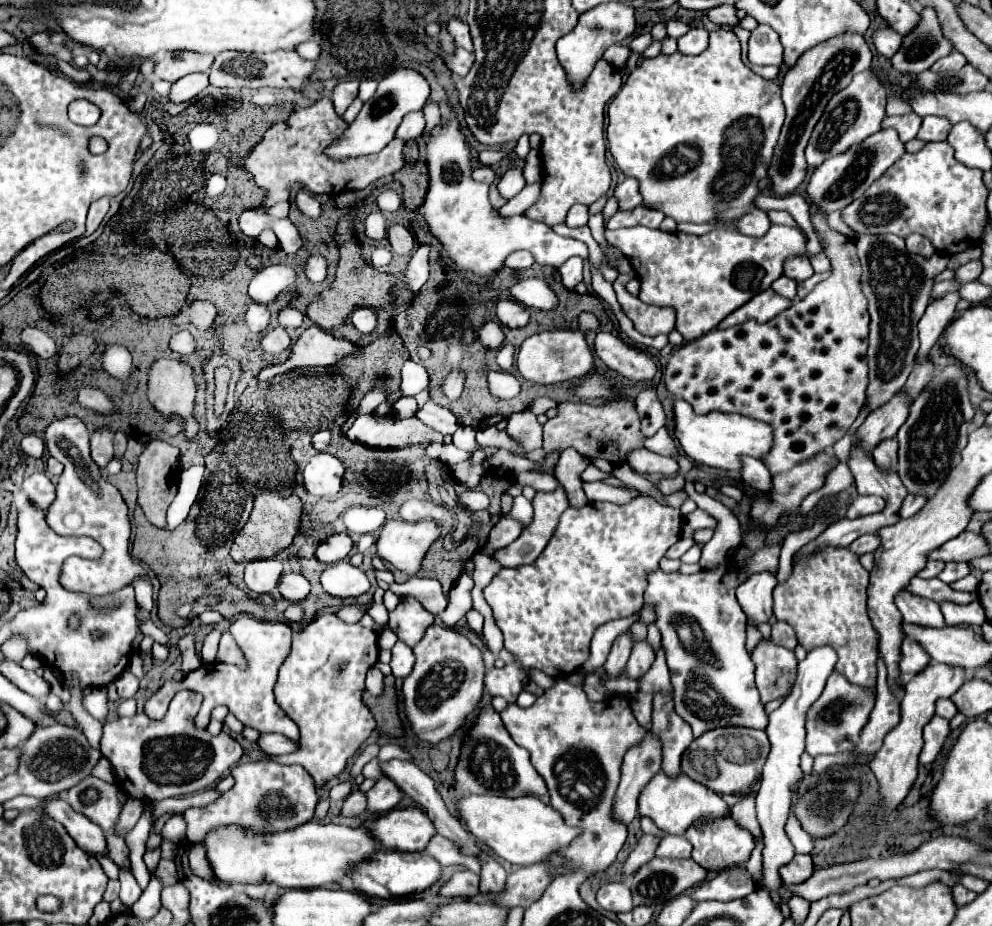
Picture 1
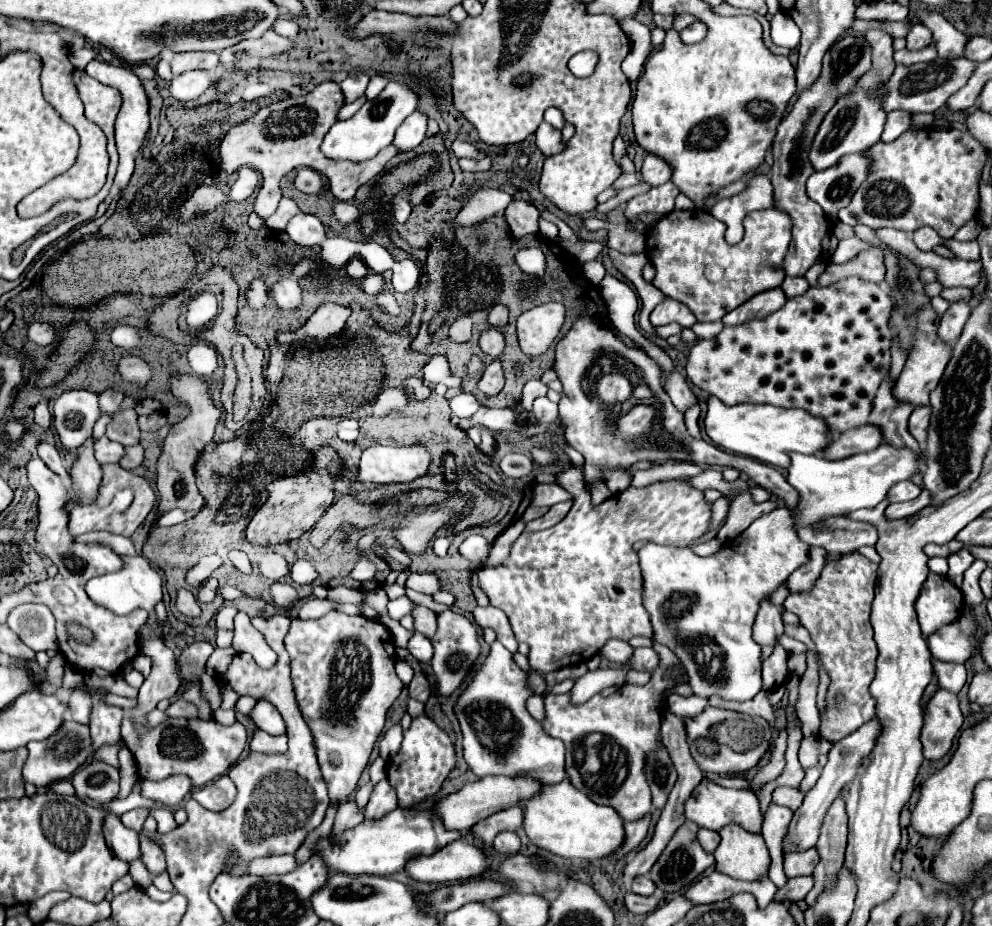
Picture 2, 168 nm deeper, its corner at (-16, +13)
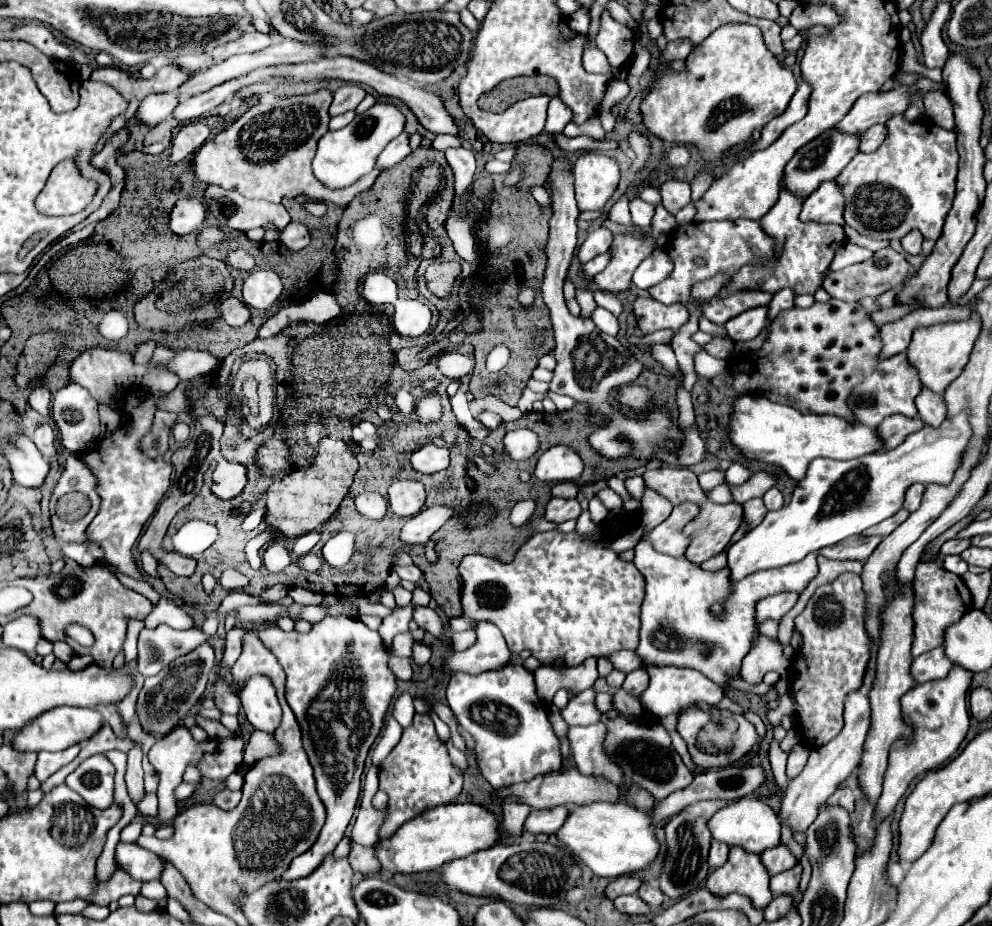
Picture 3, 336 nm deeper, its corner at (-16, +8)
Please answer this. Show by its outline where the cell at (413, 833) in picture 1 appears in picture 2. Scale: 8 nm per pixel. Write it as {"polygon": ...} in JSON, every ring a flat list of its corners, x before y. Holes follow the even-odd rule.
{"polygon":[[490,776,490,778,482,778,478,782,466,784,464,788,460,788,454,794,448,794,444,798,440,798,432,812,436,816,440,816,440,822,446,826,446,830,468,830,472,828,472,824,508,808,514,806,518,800,524,800,528,796,534,796,534,792,540,790,540,782,532,780,532,778,520,778,520,780,508,780,504,776]]}

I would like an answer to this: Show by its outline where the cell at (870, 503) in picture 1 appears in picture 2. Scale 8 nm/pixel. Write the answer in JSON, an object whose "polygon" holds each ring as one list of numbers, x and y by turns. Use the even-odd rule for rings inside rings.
{"polygon":[[904,480,904,482,898,482,890,488,888,492,888,502,908,502,908,500,914,500,918,494,920,494,920,486]]}

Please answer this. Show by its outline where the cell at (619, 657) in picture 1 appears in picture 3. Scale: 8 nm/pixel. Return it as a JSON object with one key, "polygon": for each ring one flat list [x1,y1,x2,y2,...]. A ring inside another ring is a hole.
{"polygon":[[592,689,582,691,580,695,572,697,566,709,562,709,562,719,574,727,574,725,592,725,600,721,600,713,594,707,596,693]]}

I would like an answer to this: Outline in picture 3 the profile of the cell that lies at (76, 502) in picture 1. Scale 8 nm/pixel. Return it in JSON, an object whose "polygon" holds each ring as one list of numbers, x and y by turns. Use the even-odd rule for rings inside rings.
{"polygon":[[68,383,66,387,58,389,52,397,52,419,60,431,60,441,62,445,70,451,84,451,86,447,92,445,92,441,98,439,100,435,100,421,98,421,98,403,96,399,90,397,88,389,76,385,76,383]]}

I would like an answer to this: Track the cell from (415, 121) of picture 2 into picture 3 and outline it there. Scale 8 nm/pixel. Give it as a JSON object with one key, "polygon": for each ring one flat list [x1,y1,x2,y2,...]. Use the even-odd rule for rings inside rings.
{"polygon":[[402,133,402,135,398,135,396,139,392,139,392,141,386,145,386,149,378,155,376,167,382,169,382,171,386,171,386,169,394,167,396,163,400,163,406,155,410,155,410,145,408,145,408,135]]}

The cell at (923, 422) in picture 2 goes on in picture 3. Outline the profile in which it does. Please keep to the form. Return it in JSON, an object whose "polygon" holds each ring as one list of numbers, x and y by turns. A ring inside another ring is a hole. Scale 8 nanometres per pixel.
{"polygon":[[930,389,920,391,920,395,916,397,916,407,918,407,918,415,926,425,936,427,946,419,946,403,942,395,932,393]]}

